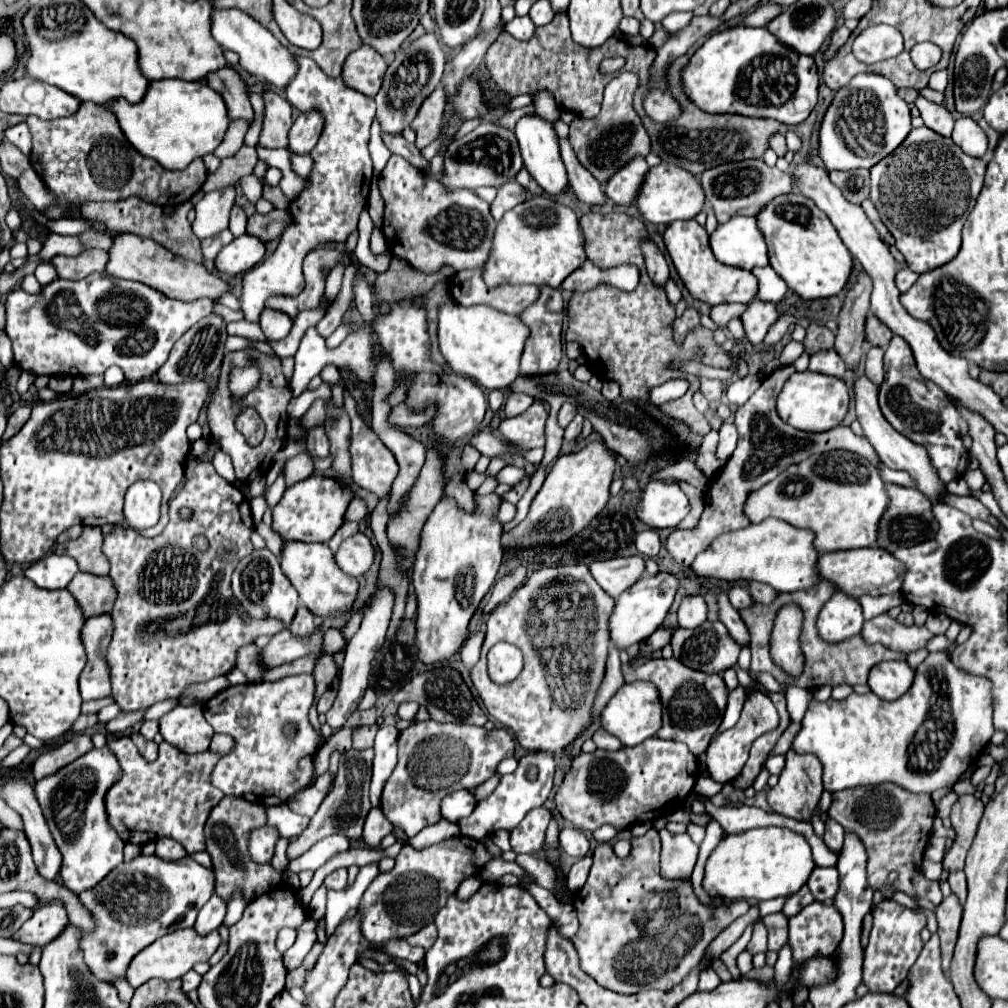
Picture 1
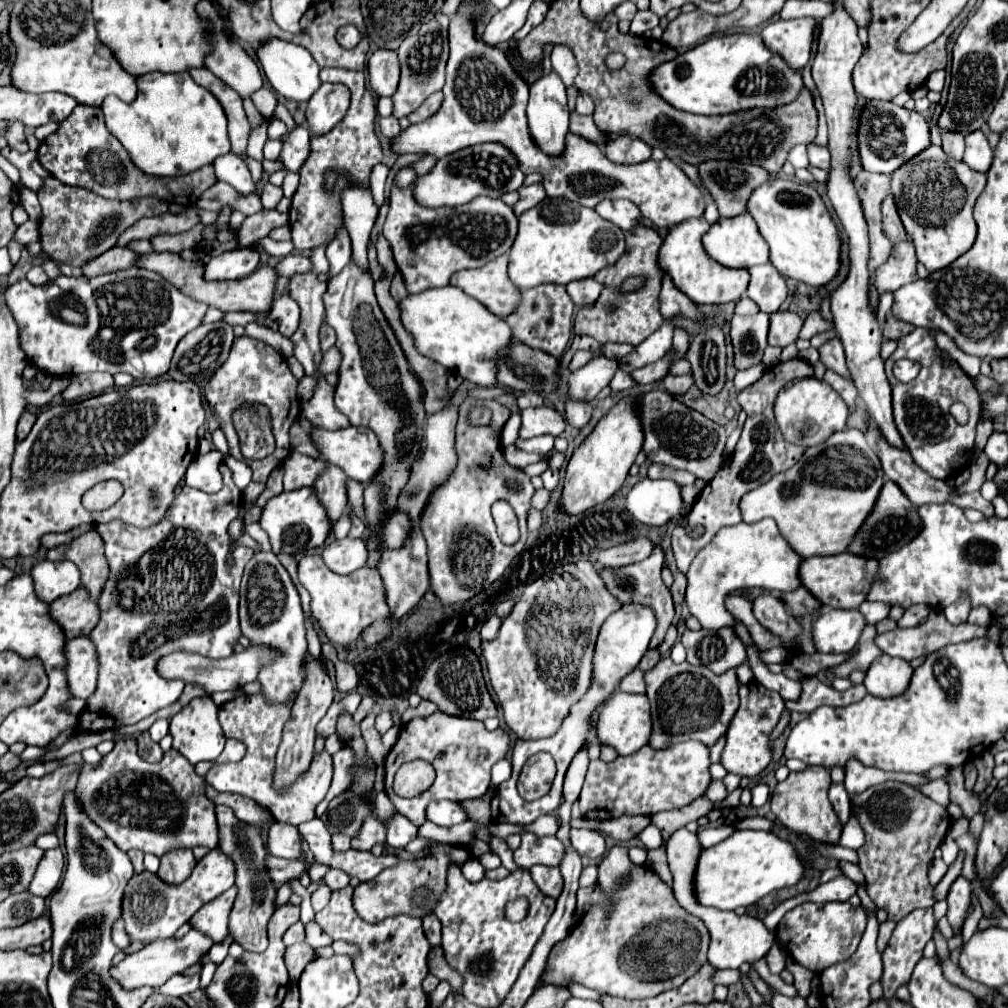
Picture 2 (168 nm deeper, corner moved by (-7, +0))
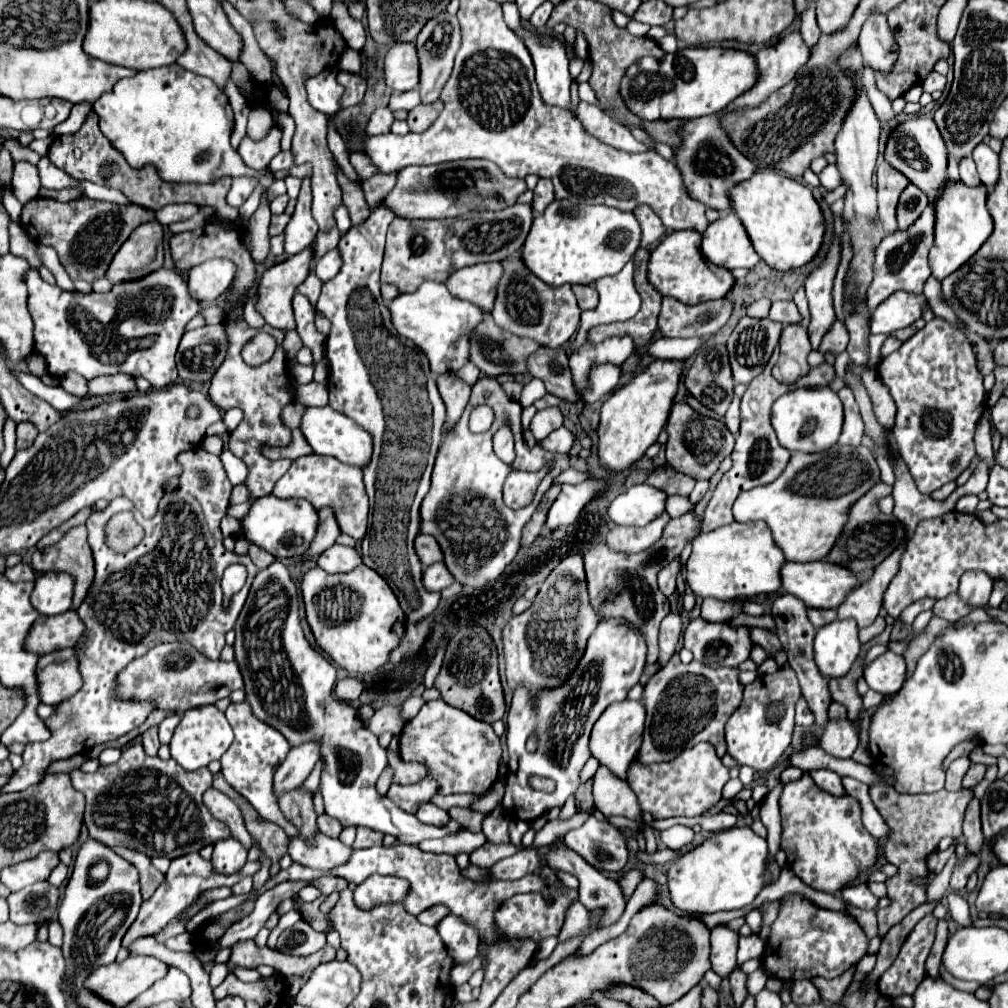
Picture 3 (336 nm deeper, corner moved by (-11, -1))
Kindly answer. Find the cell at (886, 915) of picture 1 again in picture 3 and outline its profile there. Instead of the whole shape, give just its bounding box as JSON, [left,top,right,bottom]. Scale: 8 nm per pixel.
[879,914,937,998]

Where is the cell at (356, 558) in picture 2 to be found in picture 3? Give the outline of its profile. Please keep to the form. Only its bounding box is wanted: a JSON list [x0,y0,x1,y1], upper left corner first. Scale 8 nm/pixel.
[317,544,361,574]

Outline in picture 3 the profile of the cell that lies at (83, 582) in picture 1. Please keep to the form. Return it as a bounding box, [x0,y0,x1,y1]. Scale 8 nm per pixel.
[23,610,83,654]

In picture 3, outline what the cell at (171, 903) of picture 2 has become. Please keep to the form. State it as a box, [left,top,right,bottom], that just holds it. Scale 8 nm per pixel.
[211,838,247,874]

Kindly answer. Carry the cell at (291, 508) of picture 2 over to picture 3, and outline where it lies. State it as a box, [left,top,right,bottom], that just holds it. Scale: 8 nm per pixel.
[241,494,317,558]

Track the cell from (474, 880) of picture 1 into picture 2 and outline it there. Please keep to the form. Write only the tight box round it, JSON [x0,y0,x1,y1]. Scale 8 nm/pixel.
[461,859,485,883]

